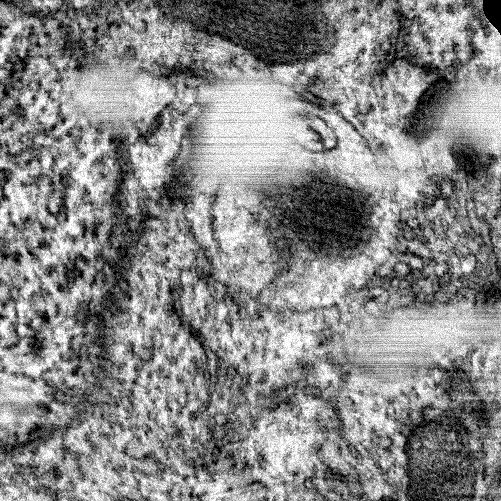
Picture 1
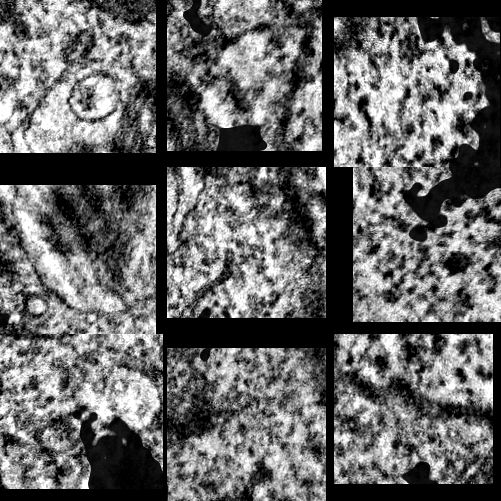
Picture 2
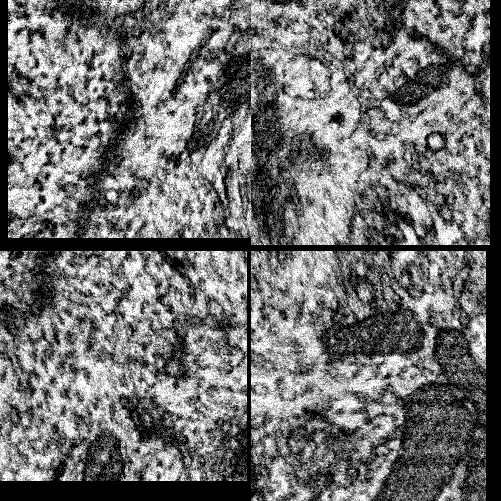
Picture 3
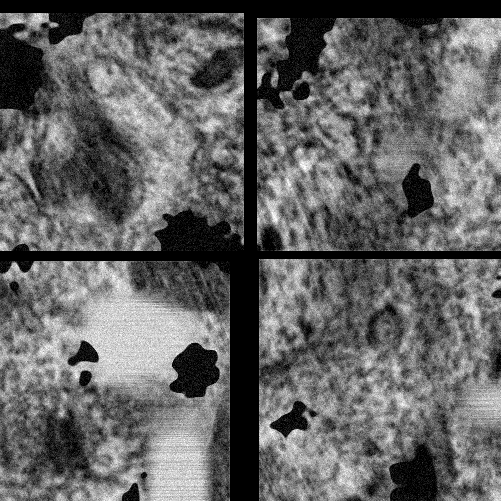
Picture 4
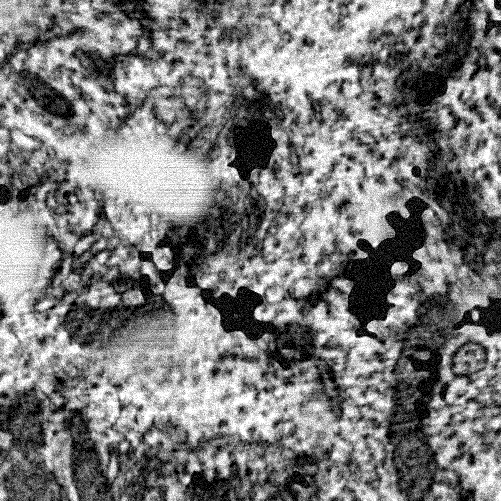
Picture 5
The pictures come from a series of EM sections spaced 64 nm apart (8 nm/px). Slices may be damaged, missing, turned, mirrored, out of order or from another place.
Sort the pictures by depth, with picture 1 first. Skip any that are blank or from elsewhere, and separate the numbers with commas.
1, 2, 3, 4, 5

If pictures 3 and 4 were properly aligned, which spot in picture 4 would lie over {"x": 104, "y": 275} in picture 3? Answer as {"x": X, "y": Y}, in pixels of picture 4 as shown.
{"x": 443, "y": 284}

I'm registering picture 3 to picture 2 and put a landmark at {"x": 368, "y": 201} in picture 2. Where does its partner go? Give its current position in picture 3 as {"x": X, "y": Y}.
{"x": 81, "y": 166}

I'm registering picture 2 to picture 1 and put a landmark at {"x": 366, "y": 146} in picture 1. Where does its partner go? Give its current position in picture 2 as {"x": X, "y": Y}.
{"x": 38, "y": 106}

